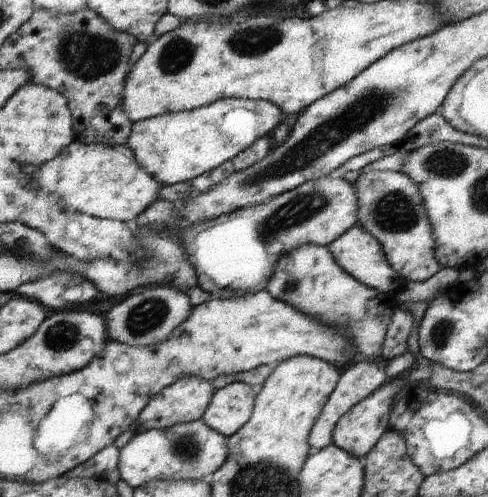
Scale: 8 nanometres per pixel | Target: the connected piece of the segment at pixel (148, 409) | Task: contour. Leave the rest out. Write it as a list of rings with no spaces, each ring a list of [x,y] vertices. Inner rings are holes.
[[[196,376],[178,378],[168,388],[163,388],[162,392],[154,396],[144,407],[144,410],[137,418],[137,430],[140,432],[145,430],[164,430],[180,423],[202,419],[214,393],[212,383],[206,382],[204,379],[196,378]]]

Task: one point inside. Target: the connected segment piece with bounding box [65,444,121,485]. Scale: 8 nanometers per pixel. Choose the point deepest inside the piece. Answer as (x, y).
(103, 465)

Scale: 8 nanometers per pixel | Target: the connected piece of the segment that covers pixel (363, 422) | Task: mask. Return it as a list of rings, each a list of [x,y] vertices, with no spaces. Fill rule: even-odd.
[[[432,300],[417,303],[406,302],[402,304],[406,306],[406,310],[412,314],[412,318],[414,319],[414,327],[408,338],[408,349],[417,358],[418,365],[416,369],[411,370],[401,378],[394,379],[394,382],[390,382],[390,384],[387,382],[384,383],[382,388],[378,388],[374,394],[370,394],[368,398],[365,398],[362,402],[358,402],[356,406],[348,410],[336,423],[332,433],[332,445],[341,448],[346,454],[352,454],[352,456],[356,456],[356,458],[364,458],[364,456],[376,446],[378,440],[382,438],[382,434],[387,431],[388,418],[390,412],[392,412],[392,398],[402,390],[404,382],[408,382],[409,380],[427,382],[430,376],[432,376],[432,370],[430,369],[432,363],[419,354],[420,348],[418,344],[418,327],[421,326],[421,320],[430,302],[432,302]]]

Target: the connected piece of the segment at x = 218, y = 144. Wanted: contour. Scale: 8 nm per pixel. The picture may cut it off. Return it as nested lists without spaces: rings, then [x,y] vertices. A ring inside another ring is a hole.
[[[222,98],[194,110],[166,113],[133,123],[127,145],[136,160],[160,184],[189,182],[231,161],[236,154],[264,136],[272,135],[282,123],[282,110],[273,102]]]

